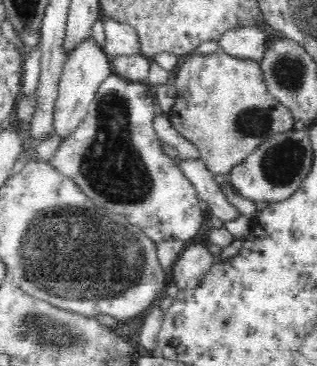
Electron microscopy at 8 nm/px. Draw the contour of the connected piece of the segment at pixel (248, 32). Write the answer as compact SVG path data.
M251 27L250 29L228 30L218 40L218 52L224 53L224 55L238 61L251 61L256 63L262 60L262 56L264 56L263 44L266 42L269 34L269 31L263 31L260 33L260 31L256 30L256 27Z

